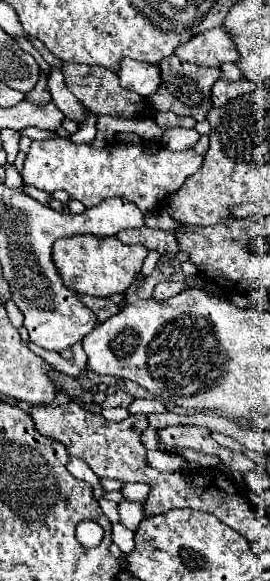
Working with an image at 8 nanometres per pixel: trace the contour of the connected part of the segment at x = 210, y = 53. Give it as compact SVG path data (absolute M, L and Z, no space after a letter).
M224 25L194 35L188 43L176 49L176 55L188 63L206 67L220 67L222 63L240 59L240 53L232 43L232 35L224 31Z

